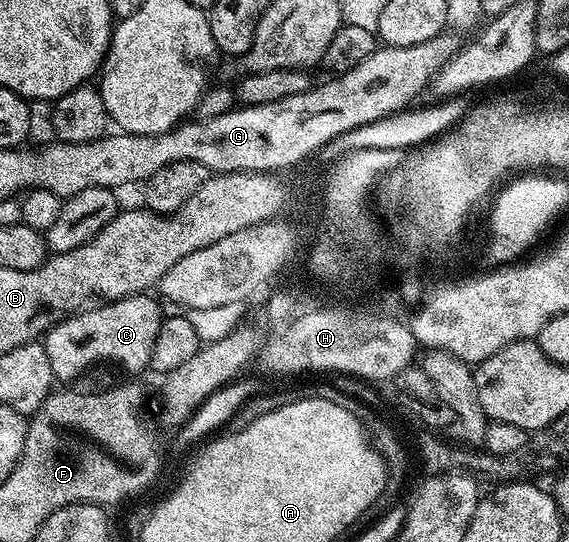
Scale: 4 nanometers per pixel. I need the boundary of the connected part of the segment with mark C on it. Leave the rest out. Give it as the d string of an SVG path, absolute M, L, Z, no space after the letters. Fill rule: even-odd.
M151 294L127 295L124 299L113 299L89 306L83 311L77 311L59 323L52 324L42 336L46 349L46 357L50 357L50 369L57 380L76 379L87 367L95 363L117 363L128 371L145 370L150 361L150 353L154 347L154 337L158 335L158 325L162 318L162 310L151 299Z

